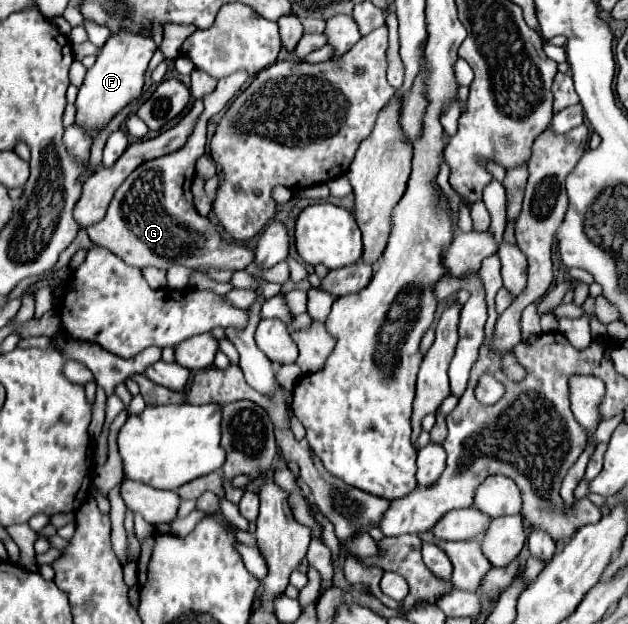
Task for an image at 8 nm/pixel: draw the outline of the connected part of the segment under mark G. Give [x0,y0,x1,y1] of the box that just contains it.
[86,72,254,272]

